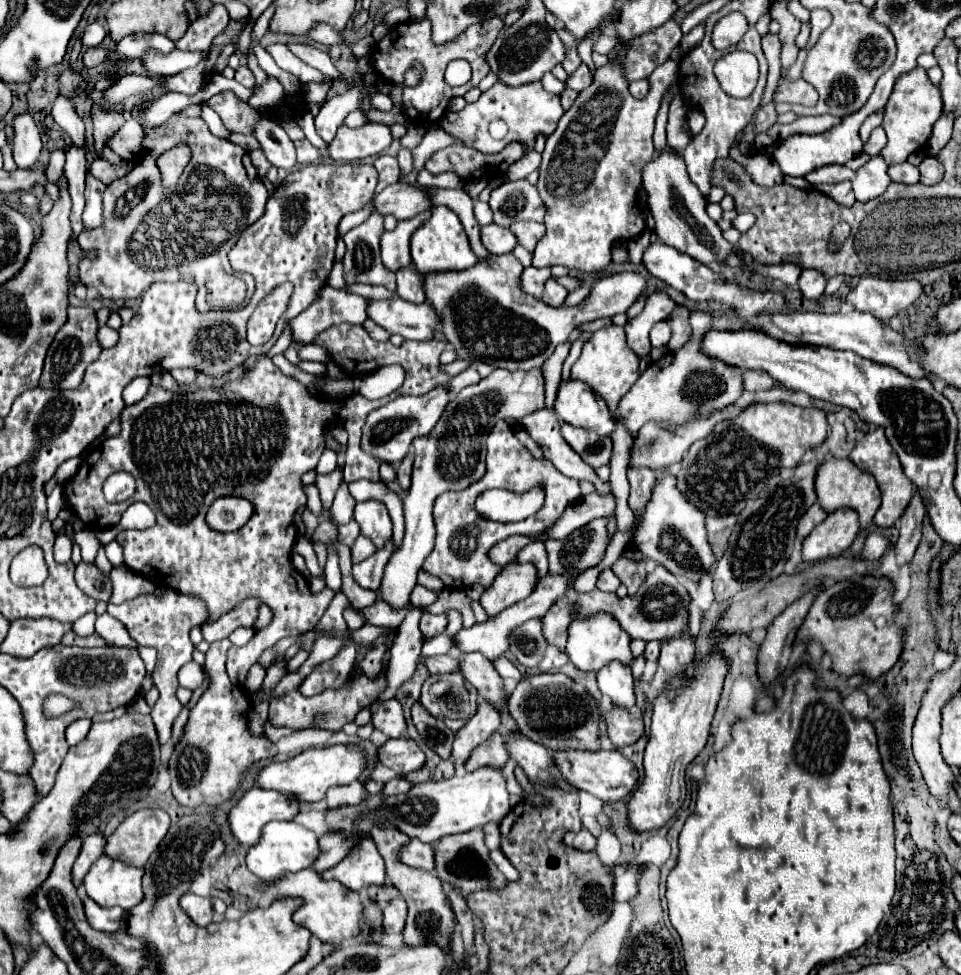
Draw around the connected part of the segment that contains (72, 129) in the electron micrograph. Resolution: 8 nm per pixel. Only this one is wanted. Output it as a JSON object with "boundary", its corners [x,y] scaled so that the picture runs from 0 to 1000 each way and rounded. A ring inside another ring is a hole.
{"boundary":[[[60,98],[56,109],[54,109],[54,121],[58,123],[58,127],[73,139],[75,148],[79,150],[87,150],[89,152],[89,142],[87,142],[87,125],[79,115],[79,109],[75,103],[71,103],[71,98]],[[87,142],[87,148],[83,148],[83,144]]]}

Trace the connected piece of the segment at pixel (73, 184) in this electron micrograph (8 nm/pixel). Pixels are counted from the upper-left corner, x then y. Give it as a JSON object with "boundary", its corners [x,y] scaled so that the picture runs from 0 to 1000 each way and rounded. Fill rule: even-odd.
{"boundary":[[[73,150],[69,154],[69,170],[67,178],[71,183],[71,195],[75,203],[73,228],[75,236],[81,242],[85,238],[85,215],[87,215],[87,187],[89,187],[89,160],[87,152]]]}

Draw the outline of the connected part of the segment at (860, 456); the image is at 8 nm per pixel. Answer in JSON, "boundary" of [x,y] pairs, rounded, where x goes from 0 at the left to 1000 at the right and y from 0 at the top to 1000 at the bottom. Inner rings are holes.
{"boundary":[[[912,439],[909,443],[901,445],[901,447],[889,457],[889,462],[884,464],[884,472],[887,472],[895,482],[905,484],[905,486],[912,490],[914,501],[916,501],[916,505],[918,505],[918,519],[916,519],[916,523],[914,523],[912,529],[909,529],[912,539],[916,539],[916,542],[926,542],[926,539],[930,539],[932,533],[941,527],[941,523],[945,521],[945,517],[947,517],[947,513],[949,513],[951,496],[949,496],[949,492],[941,486],[939,476],[937,476],[932,464],[926,459],[926,455],[924,455],[924,451],[922,451],[922,447],[920,447],[920,439]]]}

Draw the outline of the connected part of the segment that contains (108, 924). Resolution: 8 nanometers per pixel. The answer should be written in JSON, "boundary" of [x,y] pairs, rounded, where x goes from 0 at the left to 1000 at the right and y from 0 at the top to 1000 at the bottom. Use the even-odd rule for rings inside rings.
{"boundary":[[[87,921],[87,933],[94,950],[104,956],[121,956],[129,950],[131,935],[127,931],[121,931],[121,929],[108,931],[100,927],[96,921]]]}

